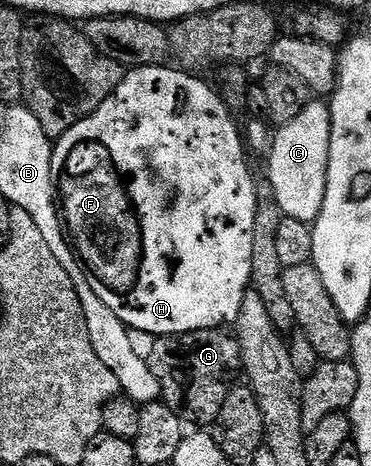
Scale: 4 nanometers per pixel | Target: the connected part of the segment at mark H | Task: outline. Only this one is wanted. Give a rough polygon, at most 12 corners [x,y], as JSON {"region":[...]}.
{"region":[[134,67],[53,143],[105,139],[139,209],[123,309],[236,324],[255,175],[220,94]]}

